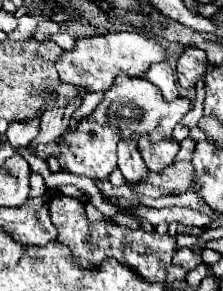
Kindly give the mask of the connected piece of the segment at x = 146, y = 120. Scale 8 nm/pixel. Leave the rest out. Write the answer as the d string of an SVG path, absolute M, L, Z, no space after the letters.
M117 77L113 85L107 89L105 99L97 105L97 109L77 123L77 129L67 129L57 141L49 145L37 147L37 157L49 159L53 155L59 157L59 163L67 167L71 173L87 175L91 179L107 179L109 173L117 167L117 141L129 135L141 137L149 135L151 141L169 139L175 125L185 117L191 109L191 99L177 97L175 101L165 101L159 89L147 79L141 77Z

